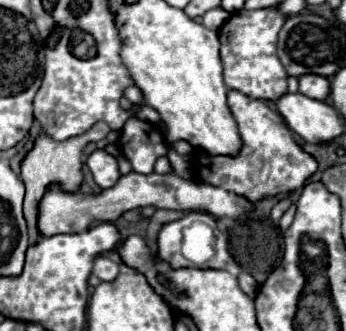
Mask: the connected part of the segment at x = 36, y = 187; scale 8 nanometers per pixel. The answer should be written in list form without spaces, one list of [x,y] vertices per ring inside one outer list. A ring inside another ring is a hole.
[[[96,122],[86,134],[82,134],[80,138],[70,138],[68,142],[56,142],[48,136],[38,136],[34,148],[26,154],[24,162],[22,162],[22,182],[26,186],[26,198],[24,198],[24,218],[28,222],[28,236],[30,236],[30,244],[36,244],[42,234],[38,230],[38,206],[42,196],[48,192],[50,186],[58,186],[64,192],[78,192],[80,184],[82,184],[82,148],[88,142],[98,142],[102,138],[106,138],[110,132],[106,122]]]

